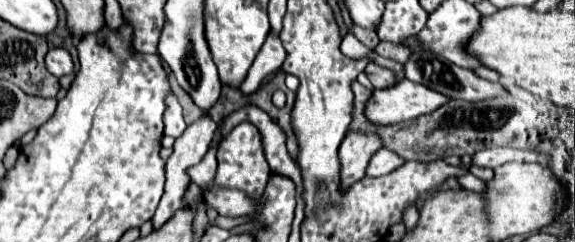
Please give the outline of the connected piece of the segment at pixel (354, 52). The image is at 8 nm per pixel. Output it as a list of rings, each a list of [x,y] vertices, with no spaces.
[[[347,33],[347,35],[343,37],[341,51],[343,51],[347,57],[359,57],[359,51],[369,51],[369,49],[365,49],[365,47],[355,39],[353,33]]]

